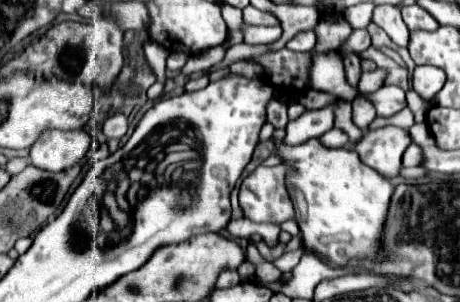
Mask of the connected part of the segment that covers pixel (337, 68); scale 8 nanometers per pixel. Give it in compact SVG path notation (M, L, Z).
M336 53L318 55L318 57L314 59L310 77L312 77L312 87L314 87L314 89L332 93L332 95L338 97L338 99L352 101L352 99L358 95L356 89L346 81L342 57L336 55Z

